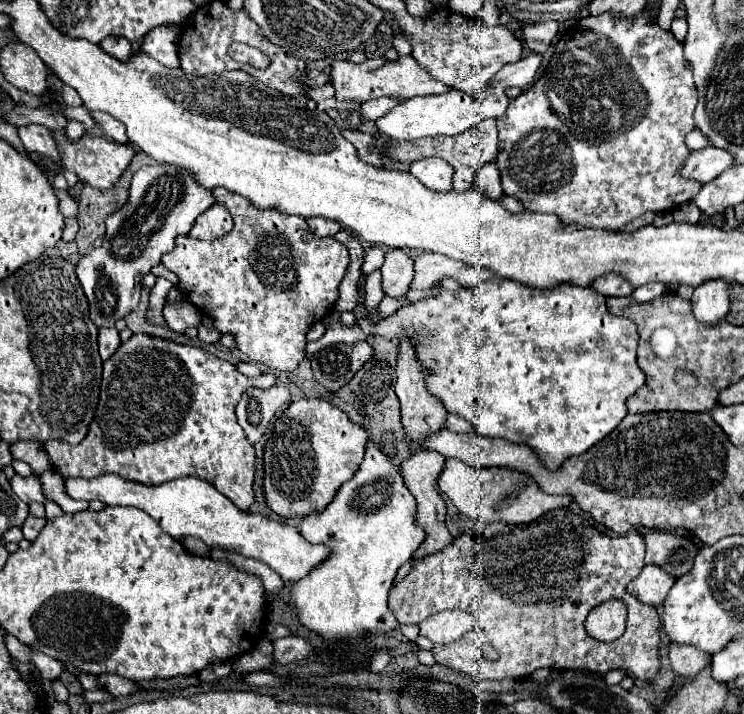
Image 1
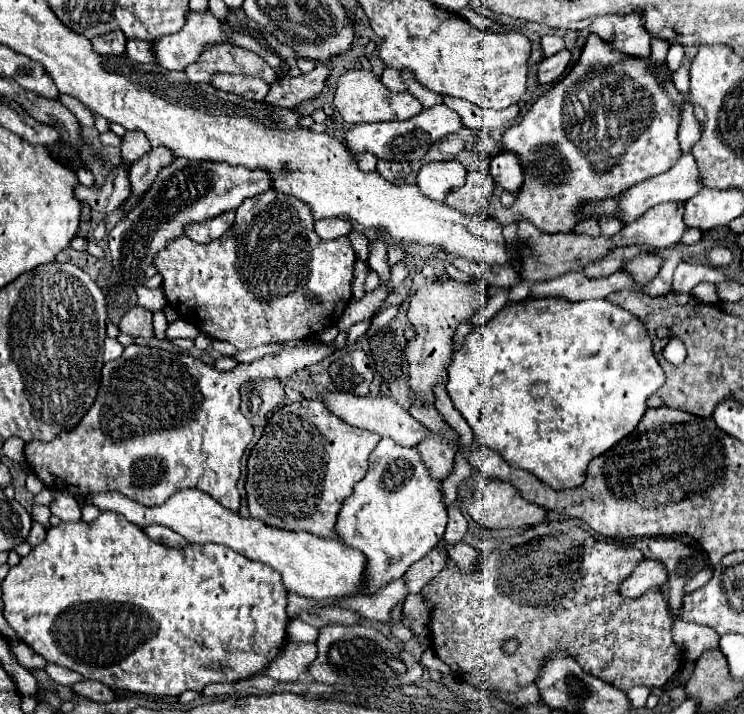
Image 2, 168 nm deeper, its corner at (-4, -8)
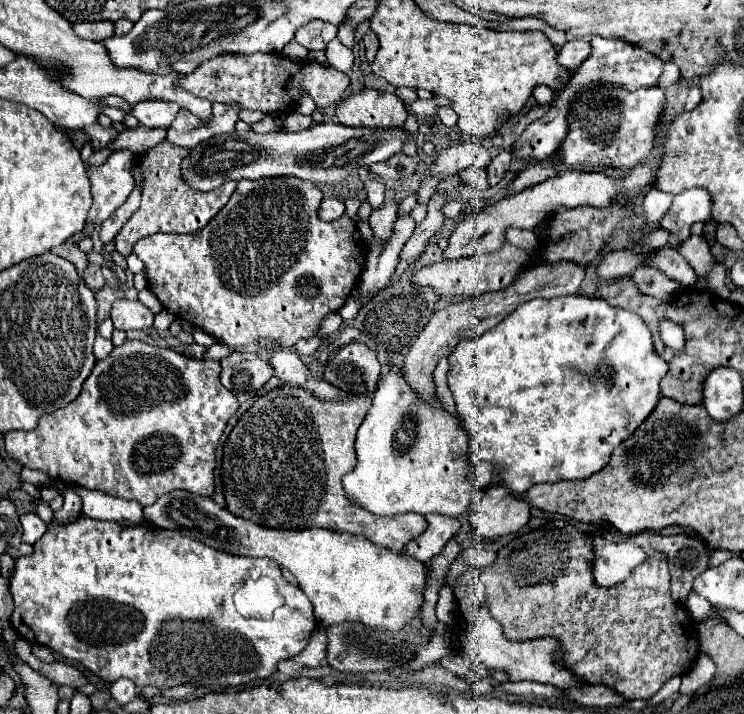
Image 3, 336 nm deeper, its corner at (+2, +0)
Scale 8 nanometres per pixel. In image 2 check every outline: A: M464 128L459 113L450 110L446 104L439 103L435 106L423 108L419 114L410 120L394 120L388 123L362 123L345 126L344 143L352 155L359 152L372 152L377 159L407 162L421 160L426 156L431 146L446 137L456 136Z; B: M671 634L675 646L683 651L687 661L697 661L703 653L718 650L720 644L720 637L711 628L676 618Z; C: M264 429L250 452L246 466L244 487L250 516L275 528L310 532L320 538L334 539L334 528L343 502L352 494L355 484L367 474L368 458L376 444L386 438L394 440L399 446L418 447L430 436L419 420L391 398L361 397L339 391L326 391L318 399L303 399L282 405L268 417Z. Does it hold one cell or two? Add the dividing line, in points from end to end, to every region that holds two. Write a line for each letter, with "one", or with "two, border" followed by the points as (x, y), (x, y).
A: one
B: one
C: two, border (321, 398), (320, 400), (345, 422), (374, 431), (382, 438)

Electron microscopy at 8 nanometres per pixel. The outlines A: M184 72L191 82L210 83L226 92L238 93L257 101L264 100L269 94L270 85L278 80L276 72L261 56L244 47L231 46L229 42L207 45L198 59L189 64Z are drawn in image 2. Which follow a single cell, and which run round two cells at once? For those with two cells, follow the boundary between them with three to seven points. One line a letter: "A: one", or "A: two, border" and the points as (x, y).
A: two, border (210, 82), (217, 72), (226, 71), (258, 75), (269, 85)

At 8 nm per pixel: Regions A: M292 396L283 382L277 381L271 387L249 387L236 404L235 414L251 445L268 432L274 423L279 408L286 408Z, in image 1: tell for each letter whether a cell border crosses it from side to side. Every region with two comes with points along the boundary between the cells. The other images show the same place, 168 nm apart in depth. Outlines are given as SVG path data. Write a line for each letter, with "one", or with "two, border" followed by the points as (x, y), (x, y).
A: one

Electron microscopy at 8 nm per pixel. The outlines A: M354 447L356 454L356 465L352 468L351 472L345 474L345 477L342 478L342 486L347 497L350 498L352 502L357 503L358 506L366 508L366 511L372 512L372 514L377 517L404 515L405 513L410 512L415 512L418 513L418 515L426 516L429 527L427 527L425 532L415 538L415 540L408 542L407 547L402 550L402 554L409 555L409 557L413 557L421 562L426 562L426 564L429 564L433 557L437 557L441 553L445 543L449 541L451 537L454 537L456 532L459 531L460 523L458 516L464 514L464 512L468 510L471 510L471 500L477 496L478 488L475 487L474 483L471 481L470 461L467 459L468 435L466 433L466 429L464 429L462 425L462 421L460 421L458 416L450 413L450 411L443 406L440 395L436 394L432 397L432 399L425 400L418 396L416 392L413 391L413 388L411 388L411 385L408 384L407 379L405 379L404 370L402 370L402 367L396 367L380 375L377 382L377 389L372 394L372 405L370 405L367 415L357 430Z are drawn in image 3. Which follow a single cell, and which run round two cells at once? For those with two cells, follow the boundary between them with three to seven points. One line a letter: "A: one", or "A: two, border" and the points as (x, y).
A: two, border (426, 517), (432, 513), (457, 517)

